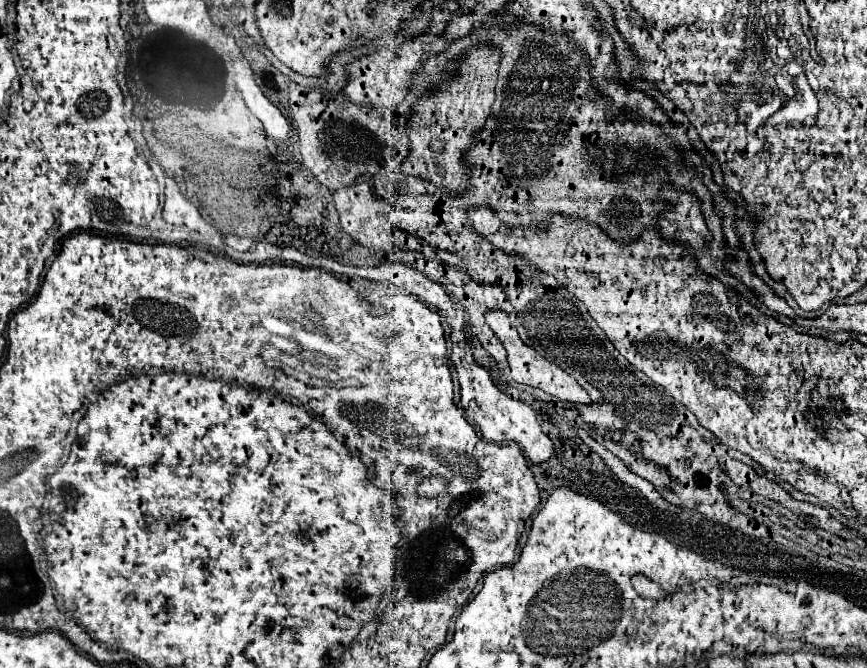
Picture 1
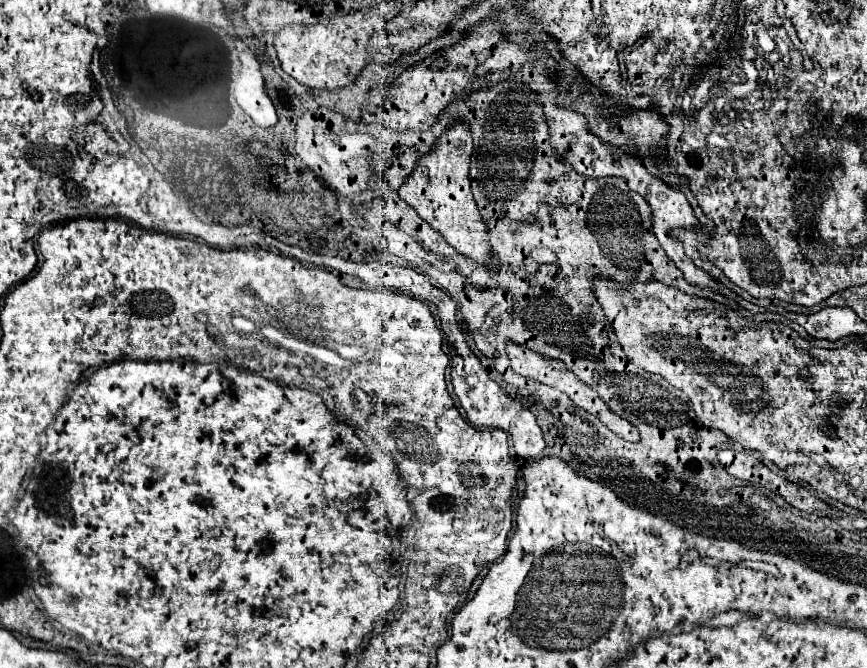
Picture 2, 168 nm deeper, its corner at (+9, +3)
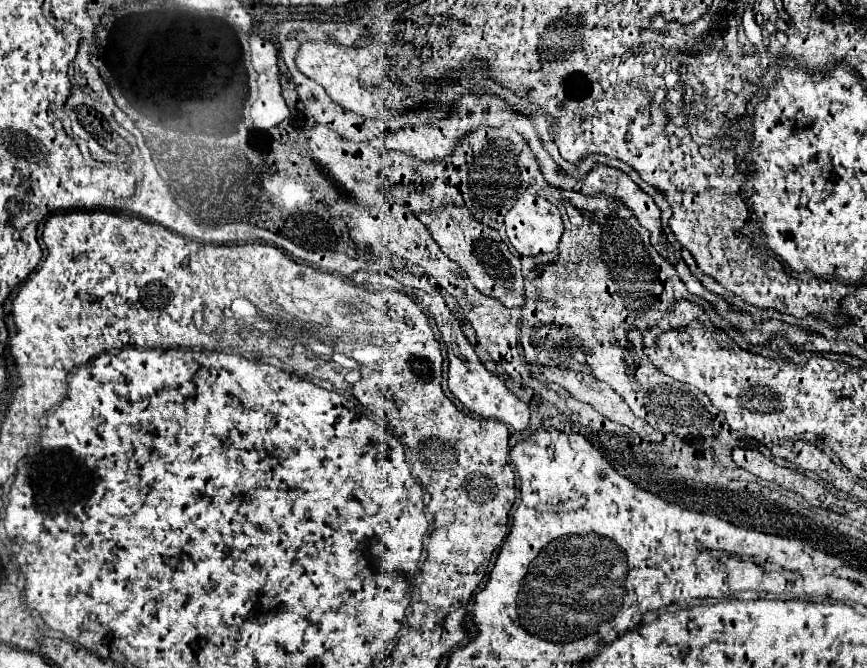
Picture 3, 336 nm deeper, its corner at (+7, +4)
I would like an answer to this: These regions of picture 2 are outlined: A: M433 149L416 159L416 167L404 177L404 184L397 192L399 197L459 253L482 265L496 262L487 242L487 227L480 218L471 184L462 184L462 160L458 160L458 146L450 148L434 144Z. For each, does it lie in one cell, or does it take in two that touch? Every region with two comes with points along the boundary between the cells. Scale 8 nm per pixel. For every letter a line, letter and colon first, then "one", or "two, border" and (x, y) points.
A: one

